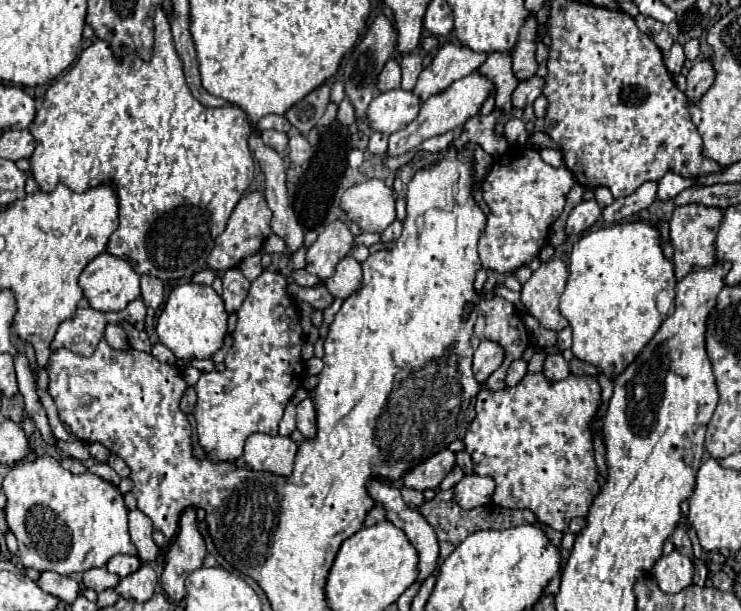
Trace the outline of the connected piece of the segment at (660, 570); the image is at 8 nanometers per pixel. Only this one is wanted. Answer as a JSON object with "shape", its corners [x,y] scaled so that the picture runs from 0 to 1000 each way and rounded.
{"shape":[[[907,902],[904,908],[899,908],[883,921],[880,941],[885,944],[885,951],[896,971],[915,971],[923,961],[934,957],[937,925],[926,908]]]}

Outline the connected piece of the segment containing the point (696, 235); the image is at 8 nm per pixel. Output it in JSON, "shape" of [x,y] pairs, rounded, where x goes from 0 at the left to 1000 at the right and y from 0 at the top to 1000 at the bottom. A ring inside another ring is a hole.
{"shape":[[[931,332],[910,342],[910,352],[904,358],[904,394],[907,404],[912,408],[907,421],[912,457],[920,457],[937,437],[961,437],[966,430],[966,381],[972,375],[974,355],[977,355],[974,342],[953,339],[942,332]]]}

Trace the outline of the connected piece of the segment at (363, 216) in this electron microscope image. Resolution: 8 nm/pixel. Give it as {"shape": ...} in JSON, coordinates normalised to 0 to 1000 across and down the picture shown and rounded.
{"shape":[[[497,293],[462,319],[462,342],[494,381],[516,381],[532,358],[532,313],[513,293]]]}

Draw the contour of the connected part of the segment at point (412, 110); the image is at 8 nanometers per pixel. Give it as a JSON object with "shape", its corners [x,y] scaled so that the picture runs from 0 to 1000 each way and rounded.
{"shape":[[[529,146],[529,149],[513,152],[510,159],[502,162],[497,175],[499,211],[521,221],[540,214],[564,191],[567,175],[570,175],[570,165],[556,149]]]}

